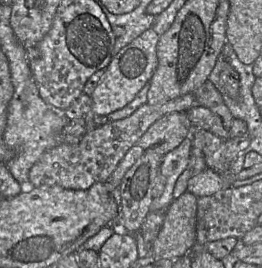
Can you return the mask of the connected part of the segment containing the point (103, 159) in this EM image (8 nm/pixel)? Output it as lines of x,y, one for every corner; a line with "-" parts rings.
193,93
177,97
162,104
150,105
148,103
140,106
130,116
115,121
101,120
95,128
90,129
79,141
78,144
59,144
44,152
39,160
32,166
29,172
29,183
22,184
23,192
29,192
33,188
42,186
60,186
71,190
86,190
97,182
105,183
129,151
129,149
142,137
147,129
157,120
166,114
173,112
187,112
192,107
199,106

